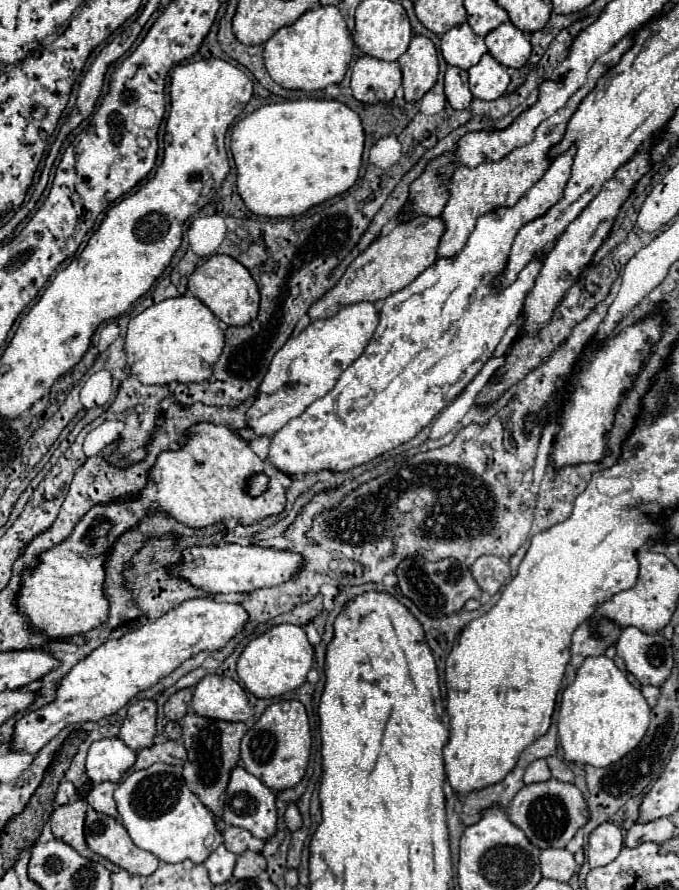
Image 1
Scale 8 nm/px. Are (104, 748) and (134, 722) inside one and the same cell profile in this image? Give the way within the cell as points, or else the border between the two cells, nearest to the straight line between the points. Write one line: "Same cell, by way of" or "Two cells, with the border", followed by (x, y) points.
Two cells, with the border (118, 736), (119, 739), (123, 740), (123, 743), (125, 743), (127, 747), (130, 747), (131, 749), (134, 749), (137, 752)

